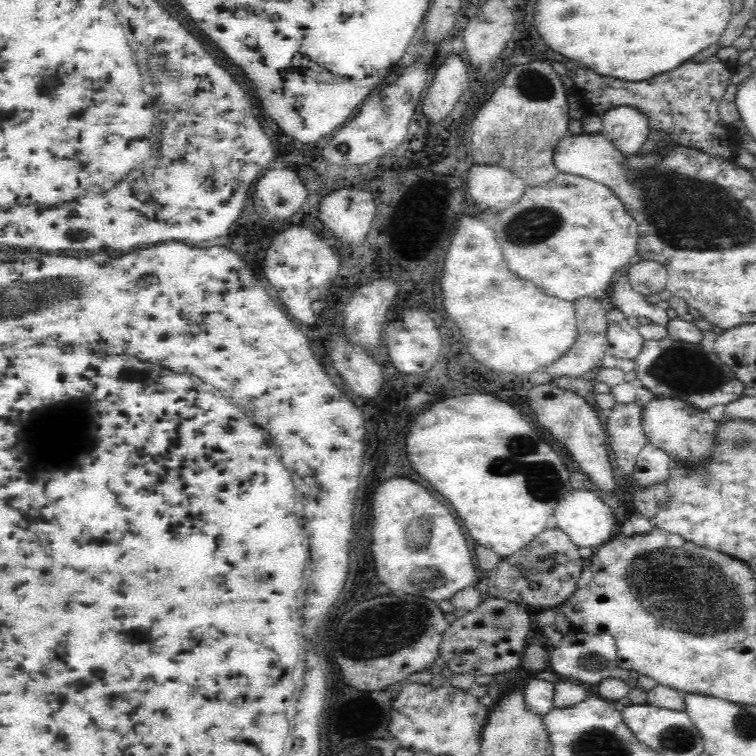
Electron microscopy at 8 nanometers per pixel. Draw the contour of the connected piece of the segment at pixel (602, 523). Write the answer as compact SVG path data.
M572 490L558 500L552 524L563 530L570 537L570 540L573 540L574 544L577 544L580 548L590 547L595 550L618 532L614 510L608 504L610 502L606 498L598 496L592 490Z

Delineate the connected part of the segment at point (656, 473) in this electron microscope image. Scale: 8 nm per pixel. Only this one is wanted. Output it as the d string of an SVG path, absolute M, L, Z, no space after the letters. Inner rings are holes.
M648 443L637 456L635 479L639 484L650 484L668 476L671 458L662 449Z

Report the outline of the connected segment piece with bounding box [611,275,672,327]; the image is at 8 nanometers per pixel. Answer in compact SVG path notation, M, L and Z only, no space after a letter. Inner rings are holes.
M622 275L612 288L612 301L614 308L618 309L627 318L646 317L655 325L667 327L670 322L667 310L659 308L645 300L644 296L634 290L628 275Z

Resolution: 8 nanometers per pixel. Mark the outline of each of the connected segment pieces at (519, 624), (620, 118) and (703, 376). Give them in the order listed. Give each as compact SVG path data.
M492 595L482 596L480 602L454 618L444 630L438 654L442 656L446 668L451 674L500 675L520 664L525 648L528 646L528 634L532 632L532 609L522 603Z
M618 107L601 116L602 135L620 155L638 155L650 132L648 117L628 107Z
M670 336L660 340L643 340L641 350L635 359L636 379L653 394L677 393L678 396L687 400L698 408L710 409L717 404L725 405L744 395L745 385L736 377L736 374L721 362L719 356L714 352L706 352L701 344L690 344L672 339Z

